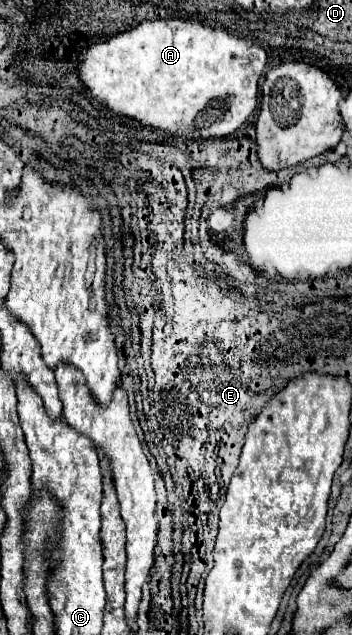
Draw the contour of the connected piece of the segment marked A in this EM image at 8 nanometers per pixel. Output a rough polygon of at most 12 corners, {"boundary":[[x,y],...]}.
{"boundary":[[146,19],[80,53],[114,113],[202,139],[254,113],[266,51]]}

